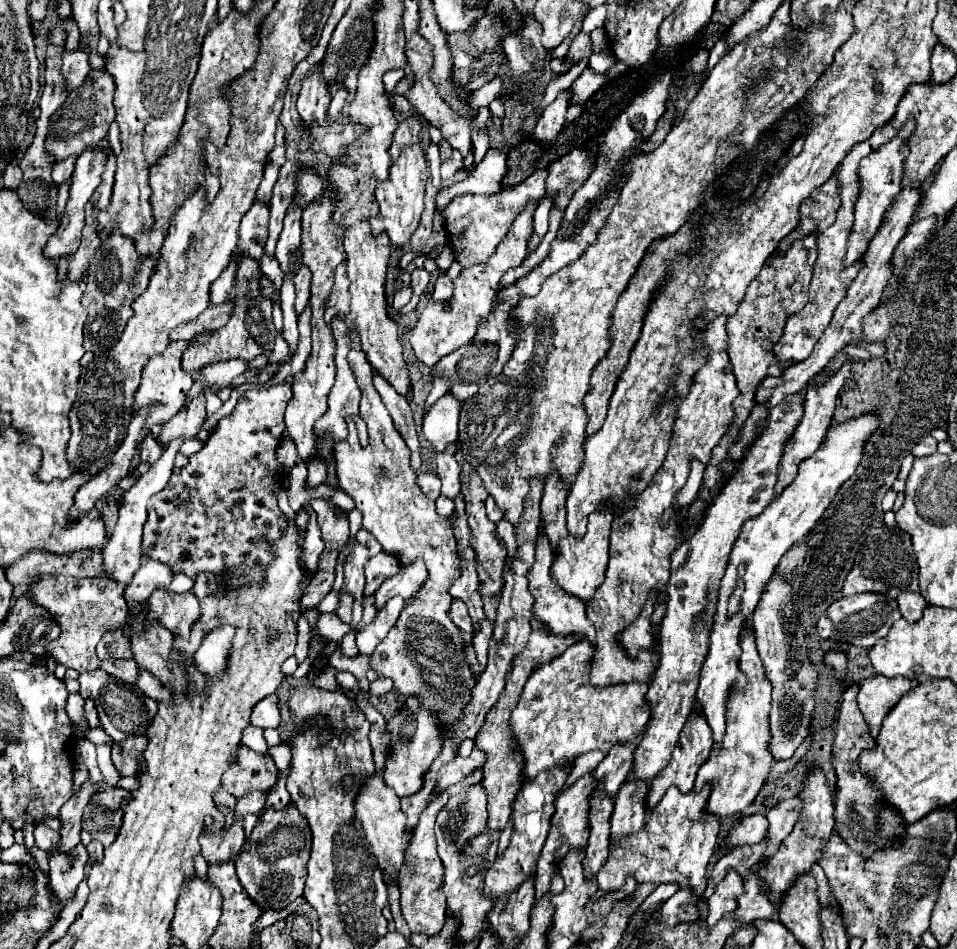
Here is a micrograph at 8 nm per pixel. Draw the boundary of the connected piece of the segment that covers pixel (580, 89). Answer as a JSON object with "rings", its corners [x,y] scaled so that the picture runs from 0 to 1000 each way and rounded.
{"rings":[[[617,71],[608,75],[608,79],[598,87],[594,94],[596,98],[596,111],[612,111],[612,106],[633,90],[635,79],[633,77],[621,77]]]}

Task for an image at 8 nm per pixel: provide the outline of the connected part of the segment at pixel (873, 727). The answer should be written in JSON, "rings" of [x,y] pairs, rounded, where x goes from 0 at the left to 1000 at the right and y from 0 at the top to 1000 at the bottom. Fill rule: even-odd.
{"rings":[[[913,711],[899,720],[897,745],[903,753],[903,760],[911,777],[917,777],[922,758],[940,739],[940,734],[947,732],[955,724],[957,720],[953,720],[951,715],[945,715],[945,713],[928,715],[924,711]]]}

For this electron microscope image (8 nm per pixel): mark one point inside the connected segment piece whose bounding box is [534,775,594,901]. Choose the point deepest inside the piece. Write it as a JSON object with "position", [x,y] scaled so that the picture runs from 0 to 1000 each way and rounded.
{"position":[595,875]}

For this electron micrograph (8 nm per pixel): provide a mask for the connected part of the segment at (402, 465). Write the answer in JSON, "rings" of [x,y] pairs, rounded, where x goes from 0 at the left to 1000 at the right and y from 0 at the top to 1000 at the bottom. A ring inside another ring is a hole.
{"rings":[[[370,355],[364,380],[370,389],[374,408],[378,410],[376,439],[385,448],[387,467],[385,471],[378,471],[368,448],[364,463],[349,469],[353,513],[370,526],[372,536],[378,541],[378,555],[395,568],[401,583],[412,585],[420,597],[426,597],[441,587],[447,600],[445,614],[424,633],[405,673],[401,673],[393,684],[393,690],[387,692],[389,705],[412,718],[416,749],[424,745],[424,739],[431,732],[439,734],[439,743],[449,745],[458,753],[458,762],[466,772],[491,741],[493,724],[497,724],[499,718],[487,697],[487,673],[483,667],[474,667],[476,659],[468,650],[472,635],[470,619],[481,608],[476,568],[470,551],[456,541],[454,528],[439,517],[435,498],[428,490],[428,473],[412,452],[410,439],[389,404],[389,385]]]}

